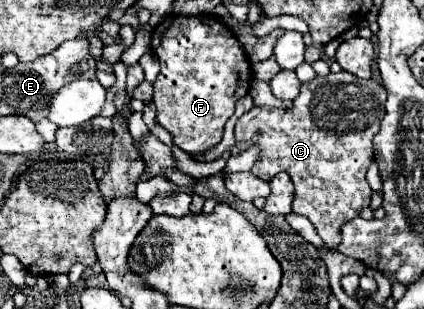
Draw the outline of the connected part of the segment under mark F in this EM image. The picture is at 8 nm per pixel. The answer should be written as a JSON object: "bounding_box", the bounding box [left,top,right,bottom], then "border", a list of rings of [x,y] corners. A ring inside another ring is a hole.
{"bounding_box":[151,16,253,154],"border":[[[167,16],[155,26],[151,36],[151,50],[161,62],[161,72],[153,84],[153,104],[157,108],[157,124],[173,134],[173,142],[187,154],[199,154],[213,148],[223,138],[225,122],[235,112],[235,102],[249,92],[253,80],[251,64],[233,36],[233,32],[221,22],[207,22],[207,16]]]}

